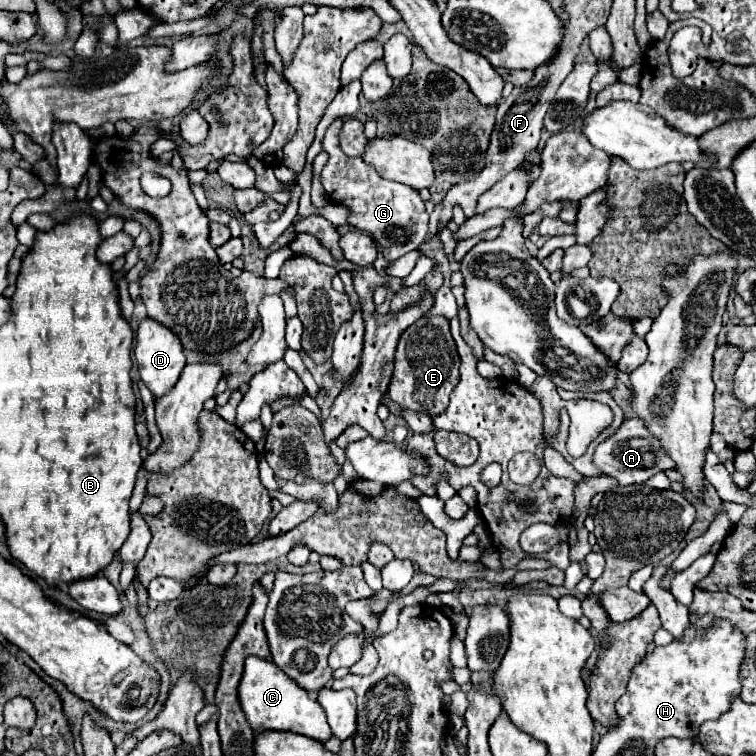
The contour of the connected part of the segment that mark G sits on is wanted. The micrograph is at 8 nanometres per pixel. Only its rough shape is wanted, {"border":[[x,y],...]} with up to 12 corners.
{"border":[[327,128],[321,172],[347,224],[369,230],[385,260],[421,246],[429,214],[417,190],[341,152]]}

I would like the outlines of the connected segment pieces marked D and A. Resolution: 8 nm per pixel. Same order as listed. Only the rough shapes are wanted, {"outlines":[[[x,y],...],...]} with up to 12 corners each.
{"outlines":[[[151,318],[137,330],[141,382],[155,398],[173,390],[185,354]],[[639,418],[603,440],[593,464],[621,486],[673,468]]]}

